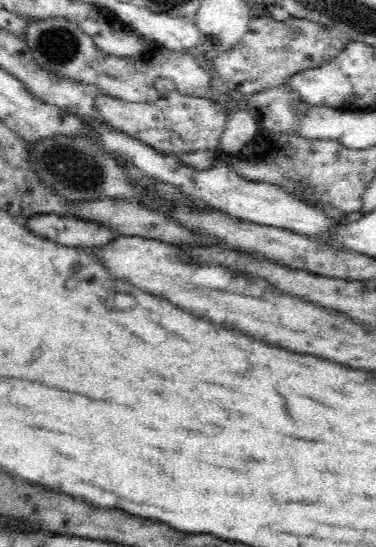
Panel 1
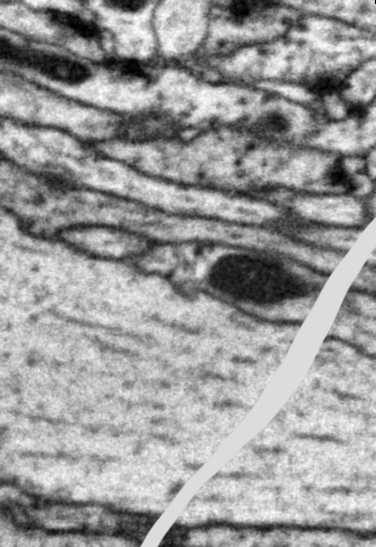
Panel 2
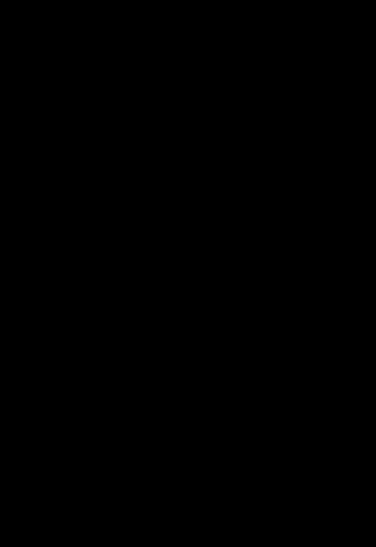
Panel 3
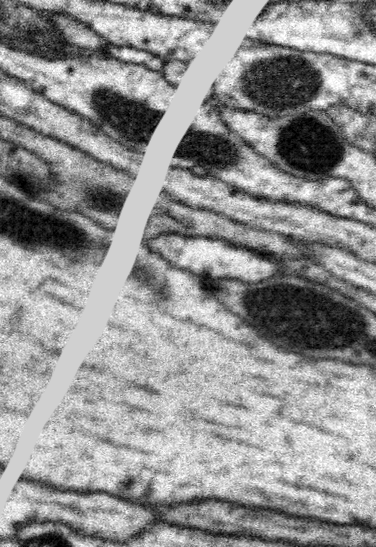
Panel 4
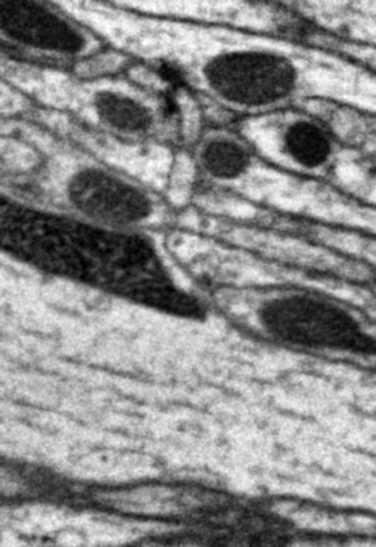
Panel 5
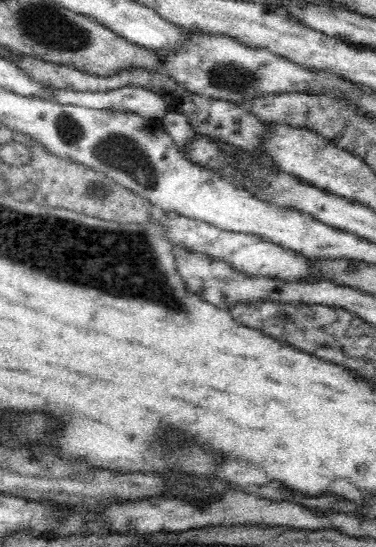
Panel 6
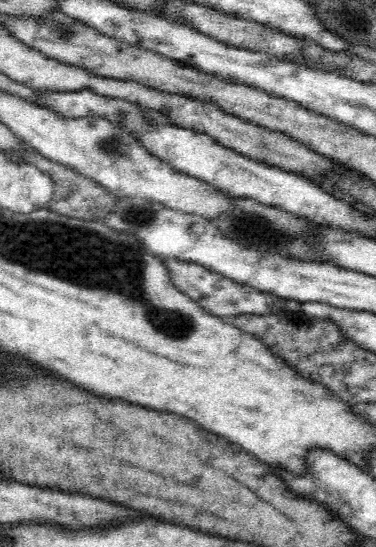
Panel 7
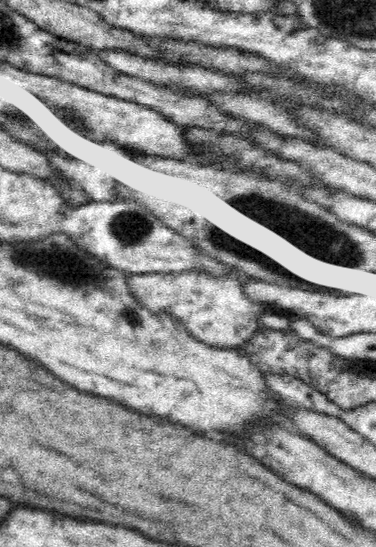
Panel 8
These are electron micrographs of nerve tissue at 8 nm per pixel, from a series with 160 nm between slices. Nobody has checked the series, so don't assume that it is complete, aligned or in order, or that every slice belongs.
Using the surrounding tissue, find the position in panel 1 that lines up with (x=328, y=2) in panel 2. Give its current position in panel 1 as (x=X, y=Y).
(x=366, y=27)

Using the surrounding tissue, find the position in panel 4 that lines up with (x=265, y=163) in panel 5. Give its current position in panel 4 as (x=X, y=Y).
(x=273, y=167)

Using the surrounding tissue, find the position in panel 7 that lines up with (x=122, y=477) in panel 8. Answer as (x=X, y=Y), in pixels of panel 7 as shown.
(x=128, y=466)

